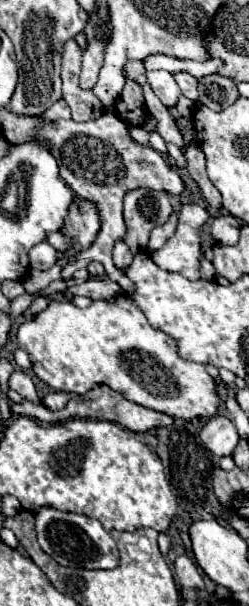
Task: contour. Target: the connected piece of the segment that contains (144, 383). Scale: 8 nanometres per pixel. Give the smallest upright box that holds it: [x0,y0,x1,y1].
[17,296,221,420]

